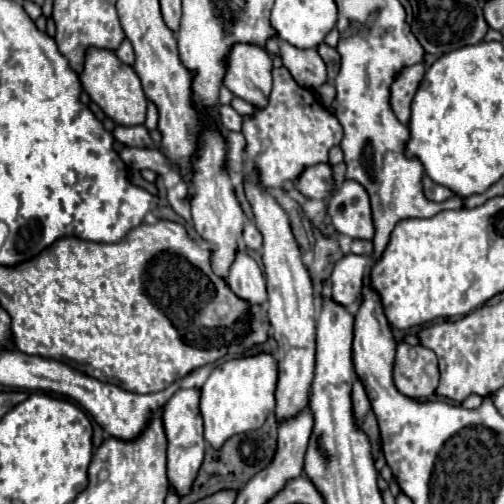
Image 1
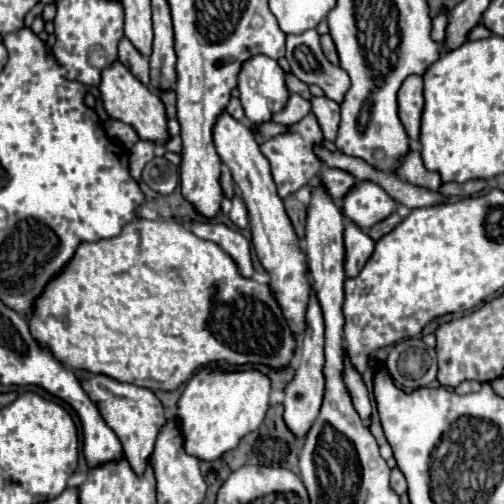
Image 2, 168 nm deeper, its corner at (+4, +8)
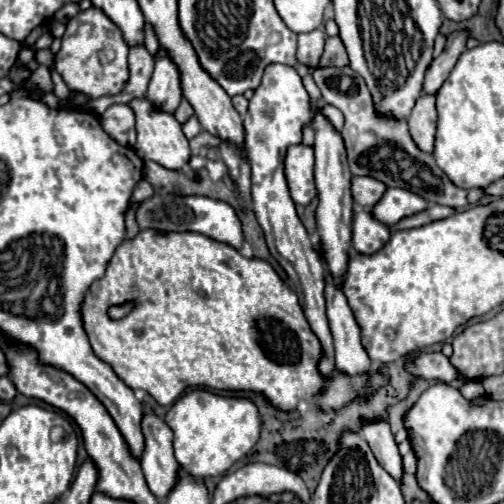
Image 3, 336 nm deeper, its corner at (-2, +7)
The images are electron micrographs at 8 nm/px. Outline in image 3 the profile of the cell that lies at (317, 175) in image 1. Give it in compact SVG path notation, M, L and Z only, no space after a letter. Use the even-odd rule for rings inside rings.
M352 177L352 199L356 207L372 207L384 193L386 185L374 177Z

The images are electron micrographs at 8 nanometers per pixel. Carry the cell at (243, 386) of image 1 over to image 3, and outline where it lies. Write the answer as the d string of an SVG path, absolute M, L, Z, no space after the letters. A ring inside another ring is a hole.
M206 389L184 393L164 417L174 431L176 461L194 477L216 477L242 459L258 441L262 419L258 407L248 397L222 397Z

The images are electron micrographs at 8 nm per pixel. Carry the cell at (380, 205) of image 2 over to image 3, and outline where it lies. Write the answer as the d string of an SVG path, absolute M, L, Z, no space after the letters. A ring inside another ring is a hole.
M388 187L382 199L372 207L372 215L384 225L394 225L402 217L418 213L420 209L426 209L426 201L422 197L416 197L416 193L408 193L406 189Z

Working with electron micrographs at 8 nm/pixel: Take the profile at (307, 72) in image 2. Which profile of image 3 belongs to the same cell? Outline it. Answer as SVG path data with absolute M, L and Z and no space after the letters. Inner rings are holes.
M314 29L310 33L298 35L296 59L298 63L312 69L310 75L314 77L314 83L322 91L324 101L338 107L346 117L342 139L348 151L348 165L352 175L370 175L382 181L386 187L402 187L420 195L428 203L448 205L454 209L466 209L468 205L476 203L484 195L482 189L460 189L452 185L452 181L436 165L432 153L420 151L418 145L412 141L406 121L376 117L368 87L364 85L364 79L358 73L354 73L350 67L320 67L318 65L320 55L324 51L324 41L326 41L326 33L322 29Z

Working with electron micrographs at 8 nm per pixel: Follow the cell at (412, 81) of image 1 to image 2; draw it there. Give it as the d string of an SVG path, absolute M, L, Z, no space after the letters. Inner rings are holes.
M408 76L398 92L398 114L406 128L406 134L410 140L420 138L420 118L424 108L424 96L422 96L422 78L420 76Z

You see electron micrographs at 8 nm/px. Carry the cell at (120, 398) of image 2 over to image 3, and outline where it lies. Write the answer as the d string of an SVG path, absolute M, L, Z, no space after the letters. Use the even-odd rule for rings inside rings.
M146 409L142 417L142 435L144 453L140 465L146 483L158 499L164 499L174 487L178 473L178 461L172 453L172 429L168 429L152 409Z

